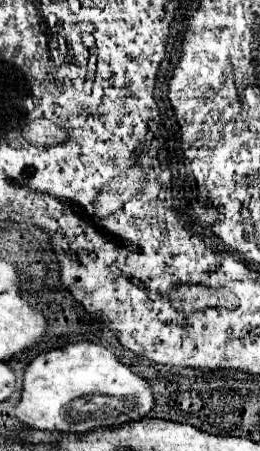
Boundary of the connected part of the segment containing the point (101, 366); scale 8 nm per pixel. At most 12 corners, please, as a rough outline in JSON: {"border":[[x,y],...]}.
{"border":[[72,342],[24,374],[20,422],[94,432],[156,406],[108,348]]}

